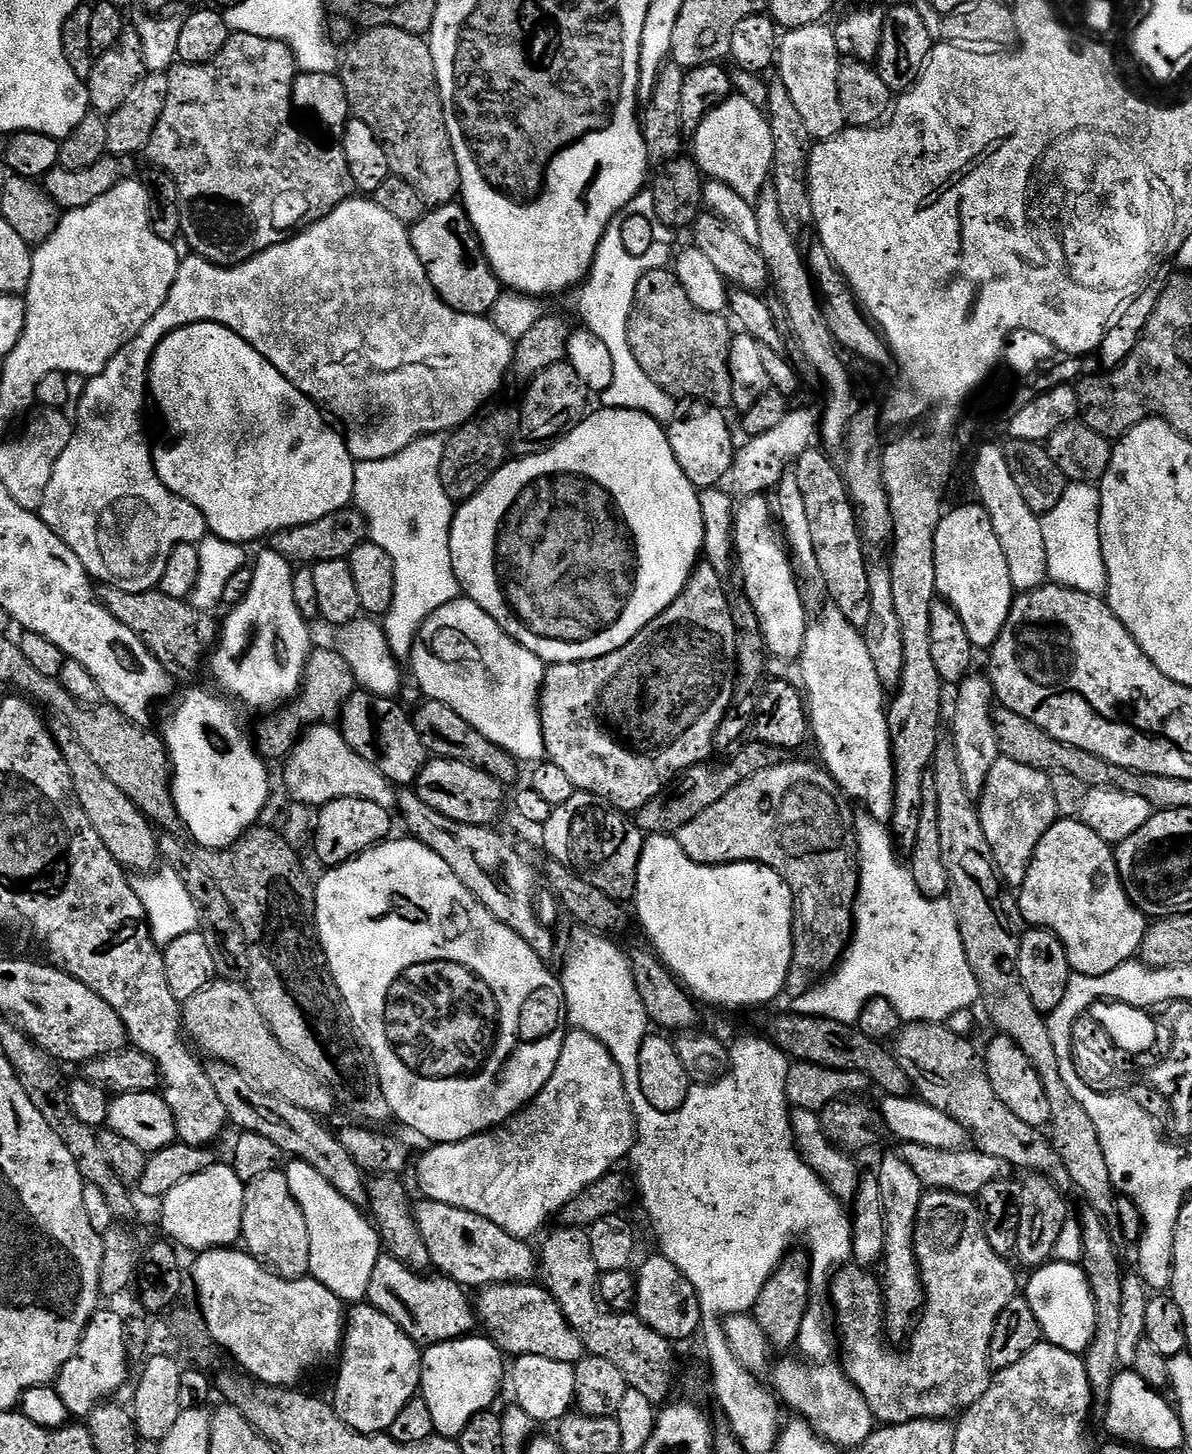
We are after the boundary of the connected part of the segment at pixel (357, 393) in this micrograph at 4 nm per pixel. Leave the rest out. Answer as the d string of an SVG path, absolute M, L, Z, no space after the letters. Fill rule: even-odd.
M353 198L342 202L330 214L309 223L299 234L293 235L283 244L266 250L261 256L247 260L245 264L223 268L212 264L209 260L203 260L198 255L185 255L180 261L180 269L174 278L174 286L170 286L170 294L166 294L166 302L162 302L162 310L158 310L158 314L154 314L154 318L150 318L150 322L146 322L146 326L142 326L142 330L138 330L136 337L126 347L118 350L118 354L114 354L114 358L110 358L110 362L106 366L106 370L102 370L102 374L91 377L85 383L88 385L84 388L80 409L77 410L76 416L74 415L72 436L68 439L66 450L62 450L62 454L54 466L50 486L46 486L44 501L38 514L46 522L46 526L50 526L50 530L54 530L54 534L58 534L58 538L62 538L62 542L66 542L66 546L70 546L70 550L74 550L74 554L78 554L82 566L88 571L93 581L130 594L153 591L159 585L162 570L166 568L166 558L170 556L174 546L179 544L199 545L200 541L209 535L208 523L206 518L202 518L202 510L198 510L198 506L186 502L186 498L171 492L162 482L162 478L158 478L156 467L152 461L152 444L144 437L144 424L140 421L140 415L144 412L144 399L147 401L150 396L148 371L152 369L152 356L158 350L160 343L174 330L185 328L191 324L221 324L234 330L234 334L238 334L246 342L250 342L250 346L254 346L254 350L258 350L258 354L262 354L262 358L269 360L303 396L310 397L317 408L327 413L337 425L341 424L339 427L342 429L346 446L350 450L353 460L357 462L390 458L422 436L451 433L461 424L466 424L473 419L481 411L479 408L503 386L504 379L509 379L512 371L513 340L506 338L506 334L502 334L502 330L498 330L498 326L494 326L491 319L462 314L458 310L446 306L446 302L442 302L442 298L434 290L418 254L414 254L412 237L406 225L398 222L398 218L392 217L387 210L382 210L382 206L378 206L375 199L360 199L364 200Z

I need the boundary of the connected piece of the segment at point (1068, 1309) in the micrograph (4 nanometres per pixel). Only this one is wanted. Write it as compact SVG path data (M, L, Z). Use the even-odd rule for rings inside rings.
M1049 1262L1035 1269L1029 1276L1032 1277L1028 1280L1026 1299L1030 1302L1030 1310L1034 1310L1034 1318L1038 1318L1043 1339L1067 1352L1083 1354L1092 1345L1096 1329L1094 1298L1088 1285L1088 1275L1084 1273L1083 1267L1080 1264Z

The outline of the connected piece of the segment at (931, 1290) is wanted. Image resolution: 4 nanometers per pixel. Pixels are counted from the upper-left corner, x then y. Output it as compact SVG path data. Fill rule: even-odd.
M939 1190L925 1191L916 1219L916 1257L920 1281L924 1284L924 1307L922 1319L912 1329L912 1349L908 1356L903 1356L900 1350L893 1350L885 1341L884 1293L881 1281L877 1277L875 1280L869 1269L845 1266L830 1281L830 1308L834 1313L839 1343L840 1340L844 1343L844 1352L848 1355L842 1361L842 1367L866 1398L873 1417L884 1426L905 1424L911 1420L952 1418L978 1402L978 1398L982 1398L992 1384L994 1375L990 1362L994 1326L1002 1310L1006 1310L1008 1303L1018 1296L1013 1265L1005 1257L999 1256L994 1246L990 1246L983 1215L977 1201L971 1196Z

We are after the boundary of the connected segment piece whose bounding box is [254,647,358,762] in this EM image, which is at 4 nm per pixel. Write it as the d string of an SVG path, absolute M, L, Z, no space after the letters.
M335 647L319 648L309 655L308 664L304 667L304 683L300 685L300 690L291 703L283 710L269 715L272 717L262 721L256 732L254 731L256 750L265 761L283 761L300 739L304 729L311 728L313 724L339 721L344 703L357 691L358 685L346 658L342 658L342 654Z

